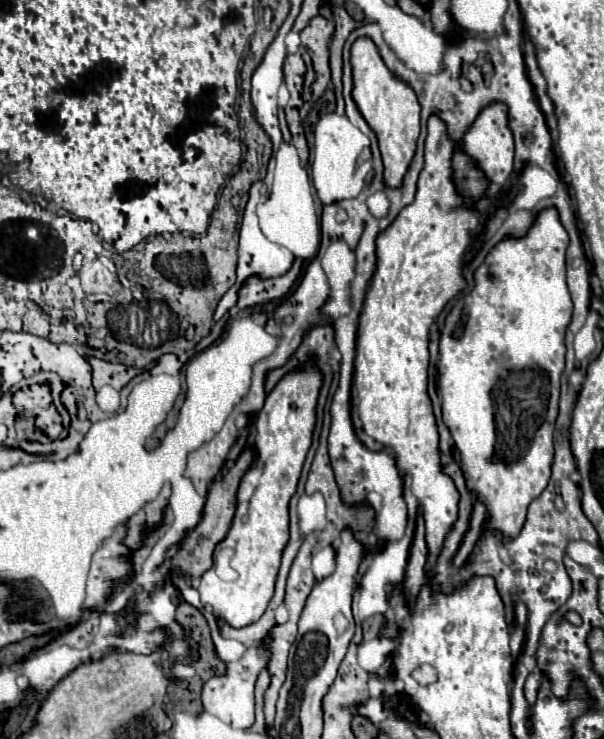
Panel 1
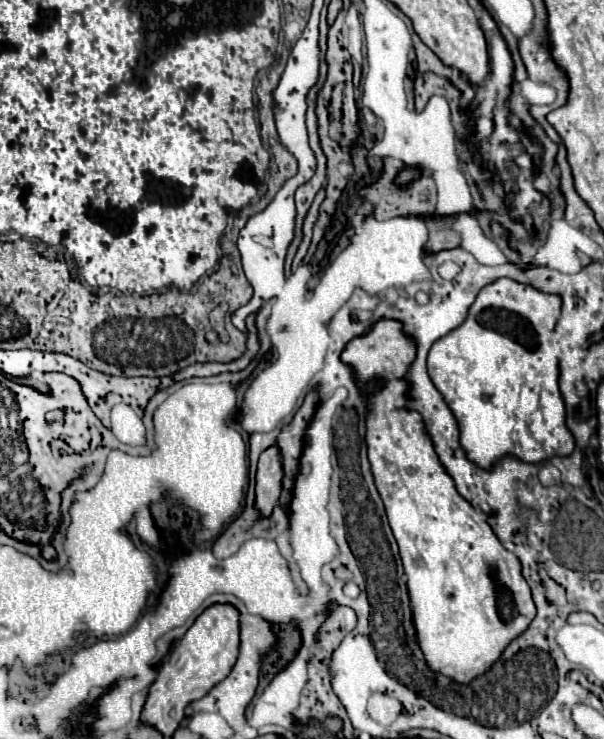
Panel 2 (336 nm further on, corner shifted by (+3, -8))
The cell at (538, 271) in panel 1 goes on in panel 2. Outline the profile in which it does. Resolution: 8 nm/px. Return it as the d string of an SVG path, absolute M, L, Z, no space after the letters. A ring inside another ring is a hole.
M498 279L486 285L470 307L466 321L438 339L428 353L428 373L454 413L460 429L460 443L470 461L490 469L500 457L516 455L522 461L538 463L556 455L570 455L574 437L566 427L566 407L560 393L560 359L552 347L552 333L560 315L560 299L540 293L512 279Z

